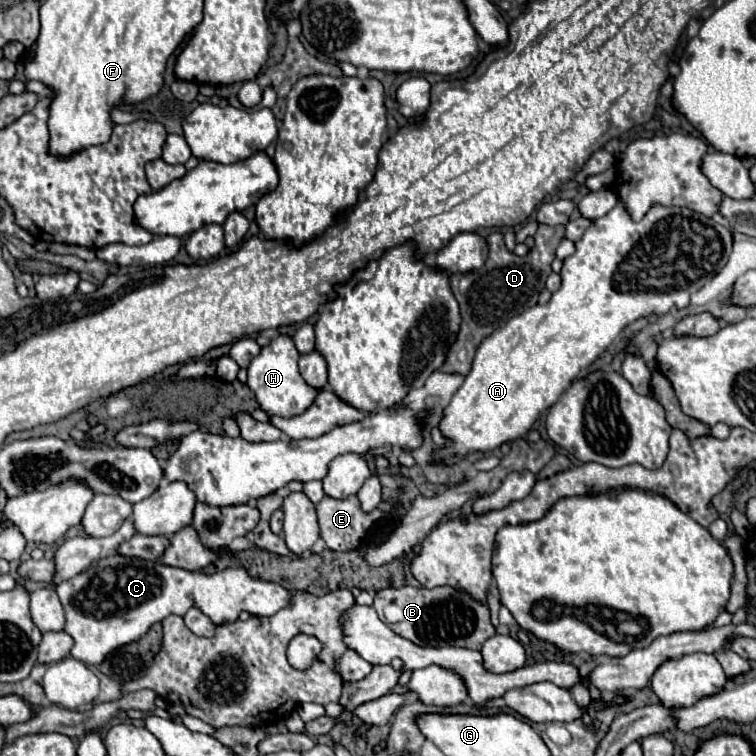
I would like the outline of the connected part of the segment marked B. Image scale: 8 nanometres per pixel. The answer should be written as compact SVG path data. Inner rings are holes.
M399 587L399 589L381 589L375 595L373 603L379 619L391 627L403 639L413 641L415 645L429 647L465 647L481 651L483 643L495 635L491 625L489 607L471 599L465 591L455 587Z

